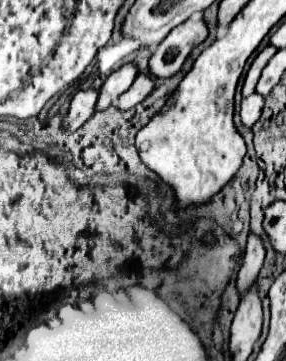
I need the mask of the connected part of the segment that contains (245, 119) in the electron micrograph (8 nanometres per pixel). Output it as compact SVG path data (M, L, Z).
M251 94L251 96L243 98L243 100L241 100L241 110L239 110L239 116L241 116L243 126L251 128L251 126L259 120L261 110L263 110L263 96Z

